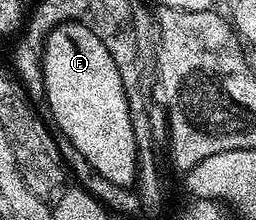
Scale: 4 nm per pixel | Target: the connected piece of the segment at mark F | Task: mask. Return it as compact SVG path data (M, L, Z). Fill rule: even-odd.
M66 21L46 37L42 47L42 91L44 105L45 108L50 108L52 121L54 116L53 124L64 131L64 135L68 135L72 143L76 143L76 151L80 151L80 155L84 155L84 159L92 163L95 171L104 175L108 183L133 186L138 175L138 148L132 135L132 119L124 83L112 55L108 55L108 47L104 47L95 33L79 21Z

